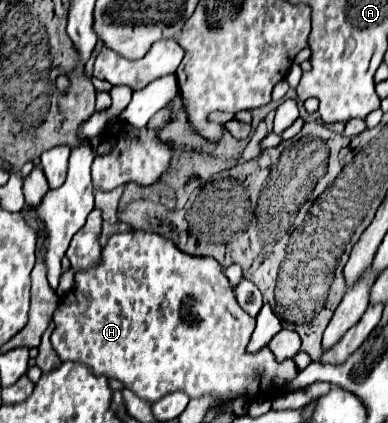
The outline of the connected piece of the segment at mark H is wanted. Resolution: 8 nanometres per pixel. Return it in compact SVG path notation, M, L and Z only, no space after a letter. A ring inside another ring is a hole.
M128 230L128 232L122 232L122 234L114 234L108 244L102 248L102 256L100 256L100 262L94 264L92 268L88 270L80 270L76 272L74 276L74 286L72 290L60 300L56 312L54 312L54 332L52 332L52 348L56 350L56 354L60 356L62 362L80 362L80 364L86 364L90 366L96 374L104 374L108 378L116 378L120 380L126 388L130 388L136 396L148 400L148 402L156 402L160 400L162 396L170 394L170 392L186 392L190 398L200 398L200 396L214 396L216 400L220 400L222 404L228 404L236 398L246 398L248 402L260 402L260 400L266 400L266 398L274 398L276 396L276 388L274 388L274 378L282 376L282 380L292 380L298 370L294 366L294 362L282 362L278 364L274 358L272 358L272 352L268 348L260 350L260 354L246 354L246 344L252 336L252 330L254 330L254 324L256 320L246 314L244 310L240 310L234 294L232 294L232 288L230 288L230 282L228 278L224 276L224 270L220 264L216 264L214 258L198 258L198 256L190 256L190 254L184 254L180 252L170 240L166 240L164 236L160 234L154 234L154 232L146 232L146 230Z

